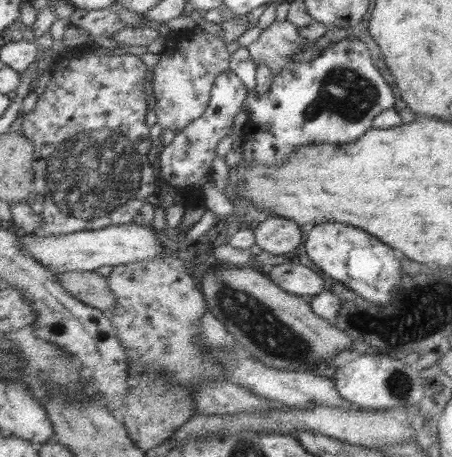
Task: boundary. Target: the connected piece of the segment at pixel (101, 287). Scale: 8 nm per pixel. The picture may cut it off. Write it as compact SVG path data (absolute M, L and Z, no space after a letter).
M67 271L57 274L57 279L66 291L77 297L82 303L107 312L117 306L116 294L110 289L108 278L94 271Z

